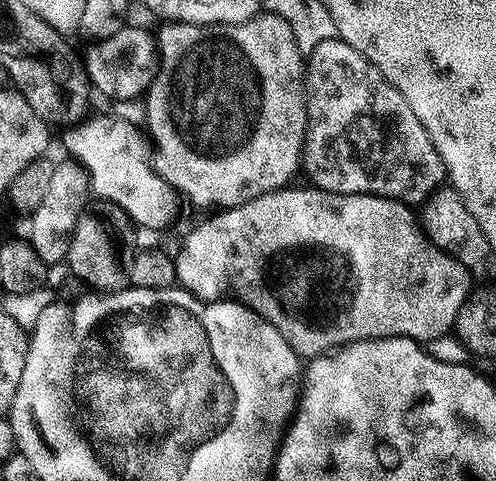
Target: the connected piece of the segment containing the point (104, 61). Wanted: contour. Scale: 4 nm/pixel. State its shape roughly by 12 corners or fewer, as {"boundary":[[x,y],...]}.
{"boundary":[[118,29],[87,53],[94,92],[142,98],[157,68],[143,29]]}

